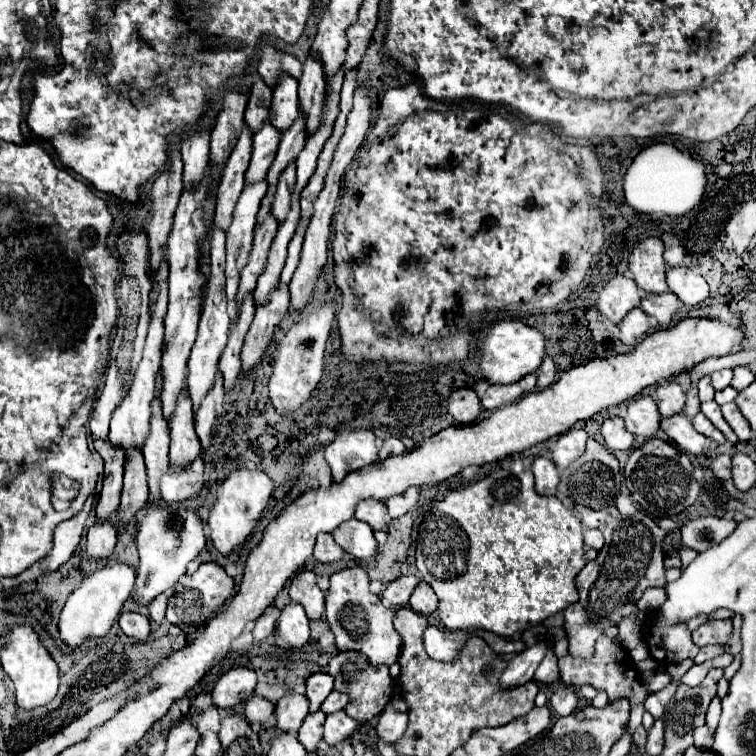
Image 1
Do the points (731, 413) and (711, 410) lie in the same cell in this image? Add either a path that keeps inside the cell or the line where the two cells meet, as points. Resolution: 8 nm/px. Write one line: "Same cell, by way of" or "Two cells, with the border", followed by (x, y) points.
Two cells, with the border (721, 407), (724, 420), (726, 420), (726, 422), (730, 425), (730, 428), (732, 428), (732, 430), (735, 432), (735, 435), (738, 437), (739, 441)

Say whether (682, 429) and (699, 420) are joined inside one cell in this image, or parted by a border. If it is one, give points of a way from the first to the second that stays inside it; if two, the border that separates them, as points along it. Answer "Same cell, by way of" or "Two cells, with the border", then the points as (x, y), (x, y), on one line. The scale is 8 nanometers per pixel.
Two cells, with the border (691, 420), (693, 427), (700, 434), (703, 434), (704, 436), (710, 438), (710, 440), (713, 440), (716, 443), (716, 445)

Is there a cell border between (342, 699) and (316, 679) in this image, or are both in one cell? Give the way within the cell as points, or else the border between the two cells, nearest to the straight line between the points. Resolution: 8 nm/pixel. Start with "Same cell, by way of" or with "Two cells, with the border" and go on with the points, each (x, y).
Two cells, with the border (321, 709), (324, 700), (328, 698), (328, 696), (333, 692), (333, 690)

